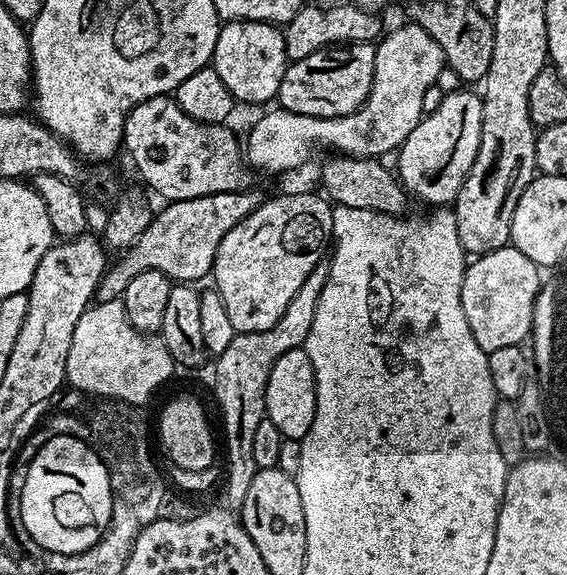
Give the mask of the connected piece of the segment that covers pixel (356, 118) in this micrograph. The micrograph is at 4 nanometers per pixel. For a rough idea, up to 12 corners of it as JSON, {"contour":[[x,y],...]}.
{"contour":[[413,22],[374,50],[351,116],[275,107],[250,128],[254,169],[298,168],[314,148],[385,157],[420,123],[446,54]]}

